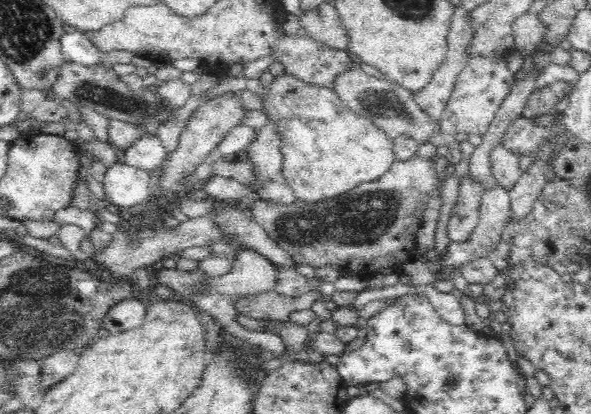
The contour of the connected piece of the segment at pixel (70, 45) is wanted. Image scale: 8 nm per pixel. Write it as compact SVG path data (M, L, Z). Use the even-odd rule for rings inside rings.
M65 33L60 39L62 56L66 62L75 61L82 65L98 65L104 59L104 54L101 53L96 45L86 37L85 33Z

